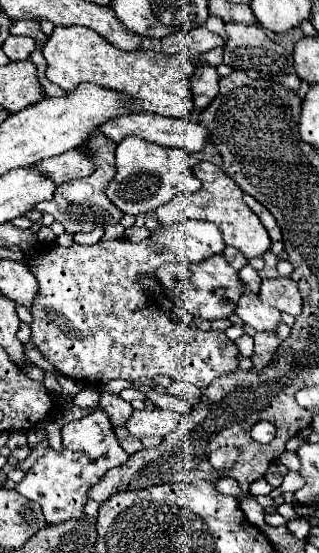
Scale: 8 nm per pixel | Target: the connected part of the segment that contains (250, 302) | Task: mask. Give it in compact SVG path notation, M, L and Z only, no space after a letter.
M247 286L235 308L235 314L257 332L277 332L281 324L281 312L269 304L263 304Z

